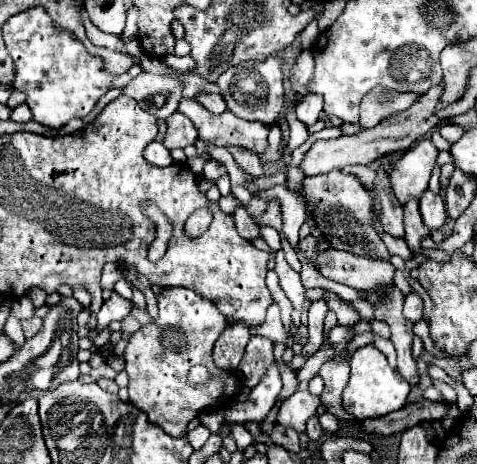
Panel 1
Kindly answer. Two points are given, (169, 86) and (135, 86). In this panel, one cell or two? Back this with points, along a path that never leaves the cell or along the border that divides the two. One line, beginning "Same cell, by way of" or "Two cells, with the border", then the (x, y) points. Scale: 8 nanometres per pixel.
Same cell, by way of (152, 86)

